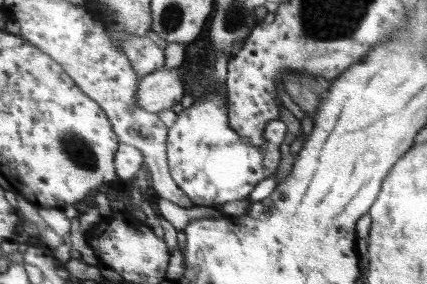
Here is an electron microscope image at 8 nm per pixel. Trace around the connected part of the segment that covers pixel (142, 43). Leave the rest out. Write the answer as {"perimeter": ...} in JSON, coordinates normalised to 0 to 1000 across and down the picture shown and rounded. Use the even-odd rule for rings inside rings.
{"perimeter":[[[349,127],[293,137],[286,148],[286,183],[307,215],[307,239],[316,243],[316,268],[323,268],[326,285],[384,232],[382,173]]]}

